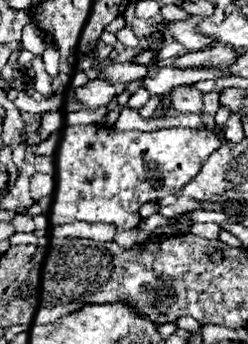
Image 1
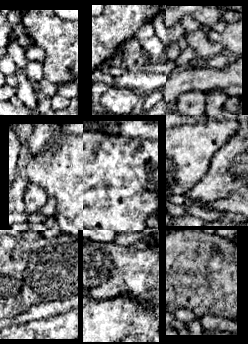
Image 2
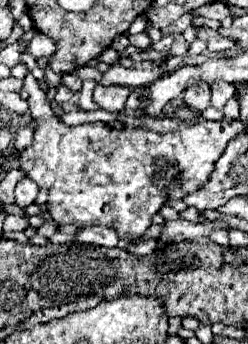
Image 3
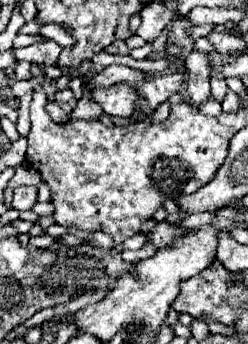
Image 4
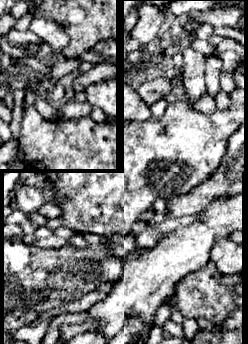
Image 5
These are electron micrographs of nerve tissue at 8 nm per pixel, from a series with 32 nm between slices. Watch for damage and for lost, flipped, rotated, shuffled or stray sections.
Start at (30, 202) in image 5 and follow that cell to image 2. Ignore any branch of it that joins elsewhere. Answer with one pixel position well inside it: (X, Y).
(36, 197)

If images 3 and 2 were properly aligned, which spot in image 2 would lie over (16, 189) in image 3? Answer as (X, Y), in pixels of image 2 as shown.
(25, 198)

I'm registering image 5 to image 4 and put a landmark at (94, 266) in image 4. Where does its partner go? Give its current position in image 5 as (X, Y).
(97, 266)

